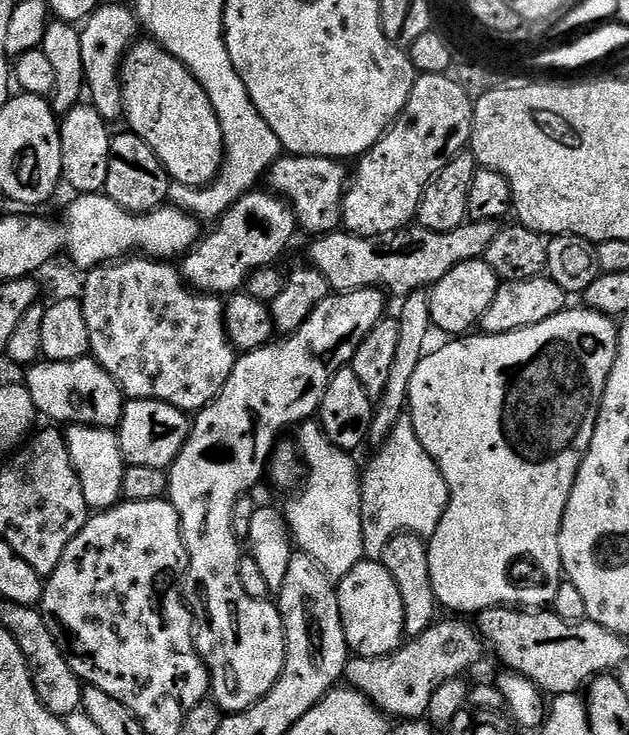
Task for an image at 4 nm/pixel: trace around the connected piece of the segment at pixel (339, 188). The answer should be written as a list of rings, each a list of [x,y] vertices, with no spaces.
[[[281,155],[275,160],[267,173],[271,191],[287,200],[289,208],[296,216],[297,225],[313,237],[335,232],[342,224],[342,205],[344,194],[350,183],[350,172],[339,160],[330,160],[327,156]]]

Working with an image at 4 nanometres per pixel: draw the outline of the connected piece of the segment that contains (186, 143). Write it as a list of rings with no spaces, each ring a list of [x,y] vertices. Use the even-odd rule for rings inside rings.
[[[144,38],[133,44],[124,57],[124,62],[120,65],[120,82],[124,90],[123,119],[128,120],[127,127],[138,138],[142,138],[146,146],[150,146],[150,150],[154,150],[158,162],[162,162],[169,177],[188,188],[203,188],[205,184],[212,183],[224,164],[222,126],[206,90],[202,90],[192,71],[181,60],[161,48],[155,40]]]

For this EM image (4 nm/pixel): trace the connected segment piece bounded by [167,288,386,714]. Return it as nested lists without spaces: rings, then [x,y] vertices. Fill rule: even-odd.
[[[363,288],[362,290],[354,290],[353,292],[329,294],[329,296],[316,307],[314,314],[310,314],[310,318],[306,318],[306,322],[302,322],[302,326],[297,332],[285,335],[283,338],[280,338],[280,341],[277,339],[275,342],[269,342],[265,344],[264,347],[256,348],[252,352],[237,355],[234,370],[230,370],[230,378],[226,378],[226,386],[222,386],[218,398],[212,401],[207,408],[195,413],[194,419],[190,424],[188,441],[182,446],[182,450],[178,454],[178,458],[175,462],[172,463],[172,467],[167,469],[167,499],[171,500],[174,510],[178,510],[178,514],[180,515],[180,529],[182,530],[182,538],[186,546],[186,554],[188,555],[188,575],[185,576],[182,581],[182,591],[188,607],[192,610],[196,652],[202,658],[204,665],[208,667],[210,699],[213,700],[225,714],[245,712],[250,706],[254,706],[259,702],[260,699],[272,689],[274,682],[278,682],[278,678],[284,673],[286,642],[288,641],[284,633],[284,623],[280,617],[279,607],[272,602],[250,598],[250,594],[246,594],[246,590],[242,590],[242,578],[240,577],[242,544],[241,541],[237,540],[234,534],[234,526],[232,525],[234,506],[243,496],[247,496],[253,491],[251,488],[254,487],[260,479],[265,479],[272,454],[276,451],[278,441],[283,437],[280,435],[282,435],[287,428],[293,427],[292,429],[295,429],[297,426],[311,421],[313,417],[319,413],[320,403],[322,402],[322,398],[326,398],[326,390],[330,386],[334,374],[338,374],[338,370],[342,370],[351,365],[354,354],[358,350],[358,346],[362,346],[366,334],[370,334],[370,330],[374,330],[374,326],[379,320],[385,319],[384,299],[386,299],[385,293],[378,288]]]

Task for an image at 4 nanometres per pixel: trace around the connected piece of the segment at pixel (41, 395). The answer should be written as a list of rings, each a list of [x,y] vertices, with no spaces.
[[[85,358],[74,362],[37,362],[27,372],[26,387],[41,417],[49,416],[52,419],[49,421],[64,426],[85,424],[91,428],[119,429],[126,397],[120,391],[118,382],[114,382],[114,378],[106,374],[97,360]]]

